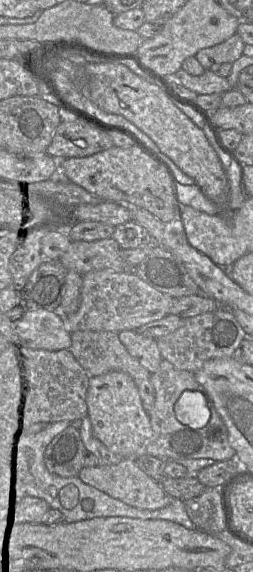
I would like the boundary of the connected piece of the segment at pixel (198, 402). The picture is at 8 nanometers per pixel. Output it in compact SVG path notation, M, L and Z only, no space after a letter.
M184 391L174 406L178 421L192 429L200 429L210 420L208 397L199 391Z

